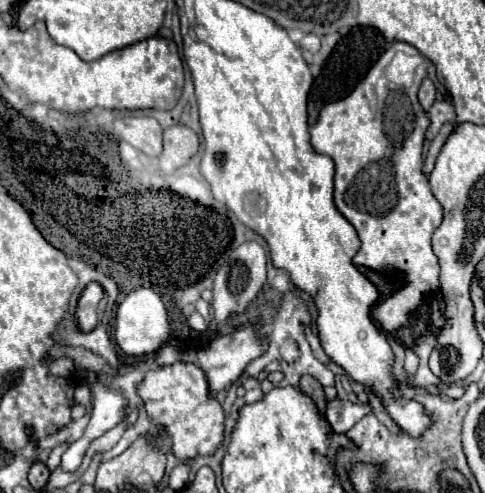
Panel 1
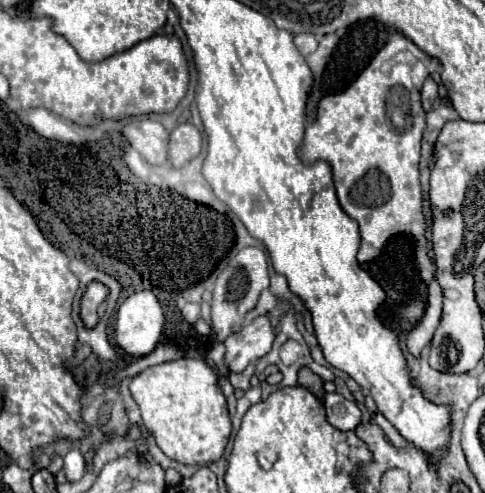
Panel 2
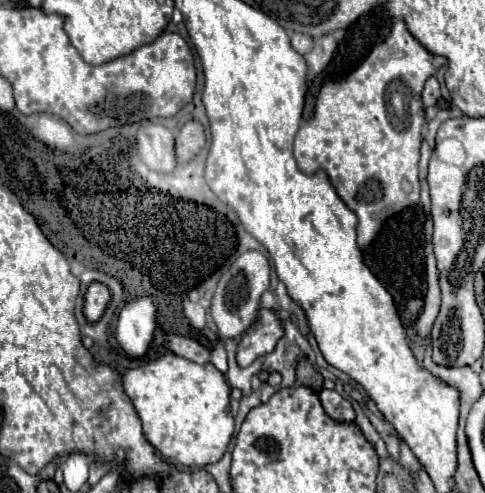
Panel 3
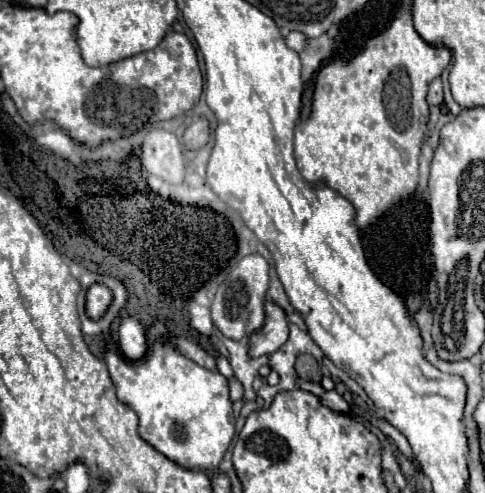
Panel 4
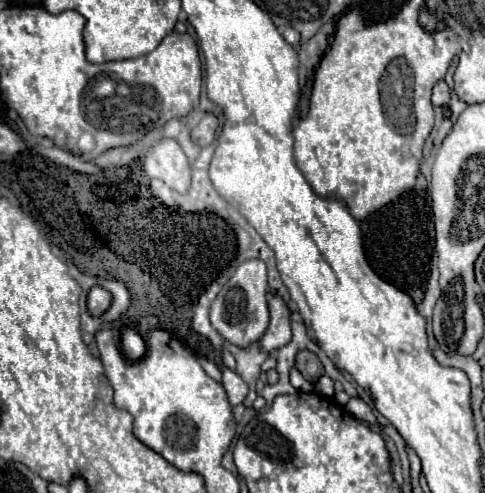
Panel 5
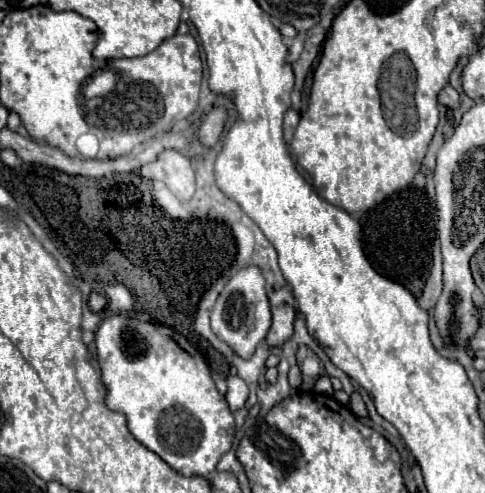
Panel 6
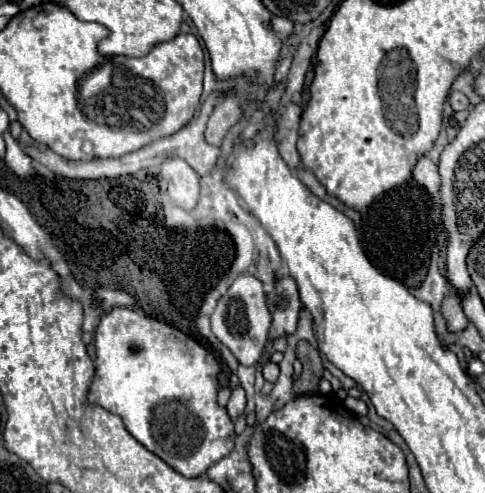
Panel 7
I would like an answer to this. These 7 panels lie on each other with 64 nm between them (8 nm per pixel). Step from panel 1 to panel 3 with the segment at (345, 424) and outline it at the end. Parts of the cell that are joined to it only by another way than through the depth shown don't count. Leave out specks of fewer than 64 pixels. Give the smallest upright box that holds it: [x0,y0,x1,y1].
[318,388,354,422]

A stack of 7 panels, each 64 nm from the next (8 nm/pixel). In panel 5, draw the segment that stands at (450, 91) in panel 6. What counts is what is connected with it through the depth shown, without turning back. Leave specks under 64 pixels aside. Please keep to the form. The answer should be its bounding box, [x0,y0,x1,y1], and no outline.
[432,80,450,106]

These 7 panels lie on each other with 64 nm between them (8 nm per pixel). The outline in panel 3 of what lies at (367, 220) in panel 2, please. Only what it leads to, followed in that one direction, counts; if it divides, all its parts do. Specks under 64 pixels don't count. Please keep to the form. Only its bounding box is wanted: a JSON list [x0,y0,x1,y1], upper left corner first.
[294,18,448,250]

